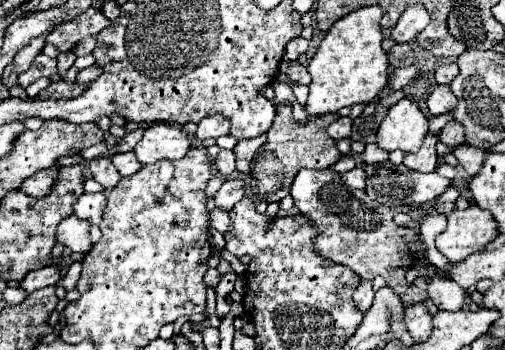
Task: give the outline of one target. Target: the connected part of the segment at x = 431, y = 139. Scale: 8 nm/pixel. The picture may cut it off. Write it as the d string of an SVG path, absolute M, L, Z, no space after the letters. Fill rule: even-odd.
M428 132L422 148L418 152L404 154L404 164L412 170L418 170L418 172L434 172L434 168L436 168L436 144L438 144L438 134Z

